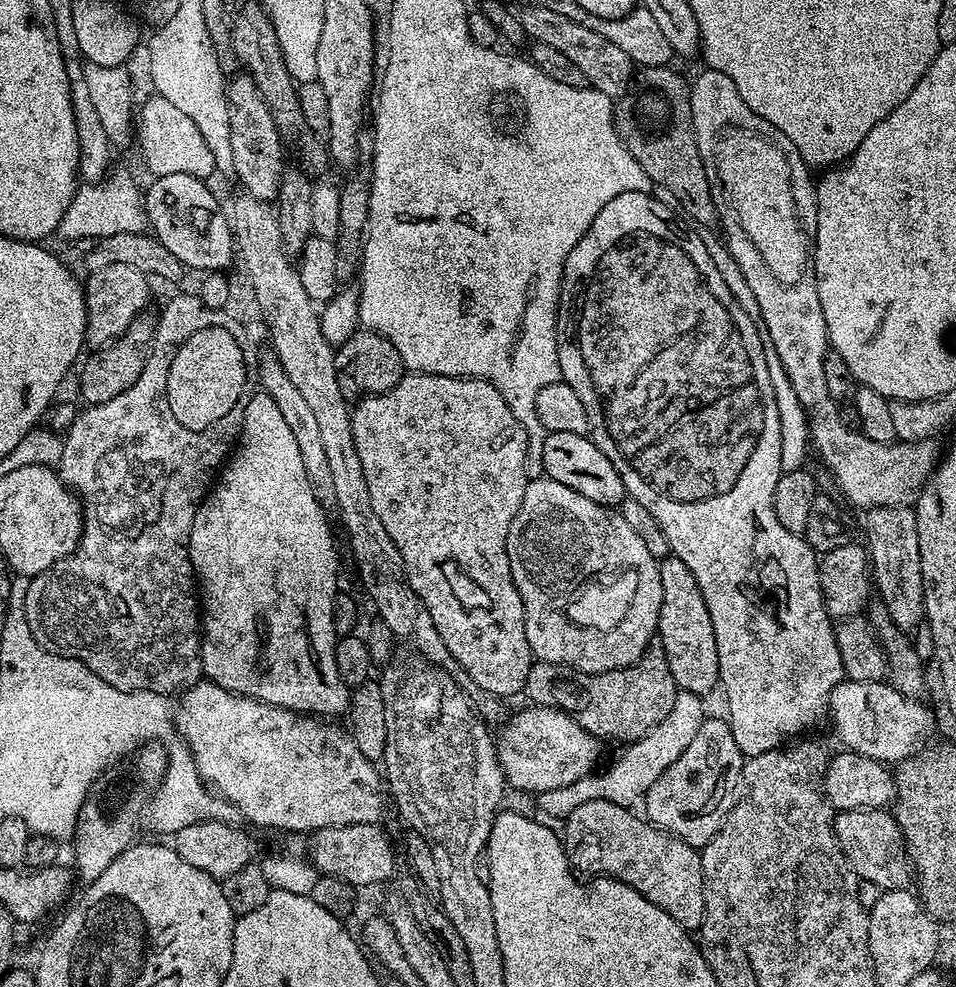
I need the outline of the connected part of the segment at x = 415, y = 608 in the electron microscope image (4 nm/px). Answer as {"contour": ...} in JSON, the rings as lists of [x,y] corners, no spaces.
{"contour":[[[251,194],[241,195],[236,200],[236,206],[230,210],[238,258],[244,262],[252,296],[268,323],[268,332],[272,335],[271,351],[282,362],[290,382],[298,386],[302,398],[310,402],[310,410],[314,410],[326,458],[330,461],[330,474],[334,477],[335,509],[340,512],[344,528],[348,531],[348,544],[352,547],[360,580],[376,607],[375,615],[390,626],[396,638],[409,640],[424,655],[421,657],[427,663],[447,665],[450,657],[446,642],[442,642],[442,634],[438,634],[438,626],[434,626],[430,610],[426,610],[422,598],[418,598],[410,586],[408,575],[404,573],[402,554],[398,554],[394,538],[386,534],[382,518],[374,514],[366,474],[362,474],[362,462],[358,459],[358,446],[354,446],[350,401],[342,394],[342,386],[338,386],[334,345],[322,334],[318,304],[307,294],[300,269],[284,248],[275,207]]]}

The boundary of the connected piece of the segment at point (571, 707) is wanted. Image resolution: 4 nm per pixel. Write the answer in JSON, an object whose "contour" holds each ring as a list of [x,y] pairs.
{"contour":[[[659,646],[649,647],[648,651],[625,668],[610,670],[609,672],[580,672],[565,664],[555,664],[545,660],[536,660],[533,663],[530,674],[524,683],[524,692],[529,696],[531,703],[545,708],[559,708],[561,712],[567,712],[588,732],[600,737],[601,741],[624,740],[631,742],[641,740],[648,734],[651,728],[656,728],[670,714],[670,710],[676,701],[678,689],[674,682],[674,674],[670,674],[670,662],[666,658],[663,648]]]}

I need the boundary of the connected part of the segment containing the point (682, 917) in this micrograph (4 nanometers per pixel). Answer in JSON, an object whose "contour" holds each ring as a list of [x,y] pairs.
{"contour":[[[585,802],[578,806],[578,810],[563,817],[564,832],[562,831],[562,843],[564,852],[568,856],[568,863],[577,873],[592,872],[596,876],[610,876],[614,880],[620,880],[628,884],[638,894],[645,896],[654,906],[666,910],[674,922],[681,924],[683,928],[698,930],[704,921],[706,914],[706,898],[704,897],[704,875],[702,874],[702,862],[700,852],[678,838],[672,832],[664,828],[658,828],[649,822],[643,815],[635,816],[631,807],[623,808],[614,802]]]}

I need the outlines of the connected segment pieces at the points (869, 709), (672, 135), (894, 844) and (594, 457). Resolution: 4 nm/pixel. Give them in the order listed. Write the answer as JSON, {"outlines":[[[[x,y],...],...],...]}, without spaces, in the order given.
{"outlines":[[[[843,679],[832,692],[830,720],[836,723],[836,732],[845,749],[885,762],[899,762],[915,756],[929,743],[936,720],[921,701],[909,698],[891,682],[858,682]]],[[[672,66],[644,68],[641,73],[632,87],[614,104],[614,119],[620,138],[634,154],[642,170],[646,170],[653,185],[661,184],[669,188],[676,195],[675,203],[682,204],[697,220],[697,225],[715,225],[718,217],[714,198],[710,194],[706,166],[698,154],[698,142],[694,134],[689,81],[684,81]]],[[[883,808],[840,810],[835,813],[834,827],[836,829],[836,841],[840,843],[840,848],[844,851],[844,855],[848,857],[849,864],[855,868],[857,877],[861,881],[877,884],[882,890],[907,889],[913,883],[914,869],[908,855],[908,845],[904,843],[902,830],[891,811]]],[[[548,432],[542,446],[542,462],[544,475],[570,486],[570,490],[578,490],[578,494],[586,494],[592,502],[616,506],[625,499],[624,483],[618,470],[614,470],[614,462],[587,435]]]]}

